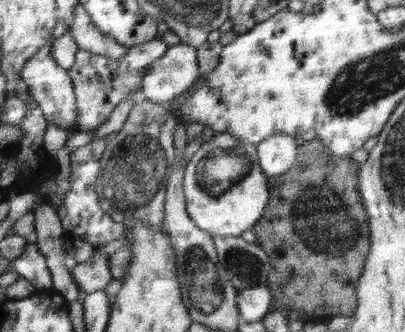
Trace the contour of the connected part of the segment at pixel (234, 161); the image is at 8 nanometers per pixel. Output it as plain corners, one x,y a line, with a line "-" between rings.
214,133
185,167
186,211
196,227
212,236
242,236
254,227
268,205
266,177
258,165
256,145
236,139
231,133

